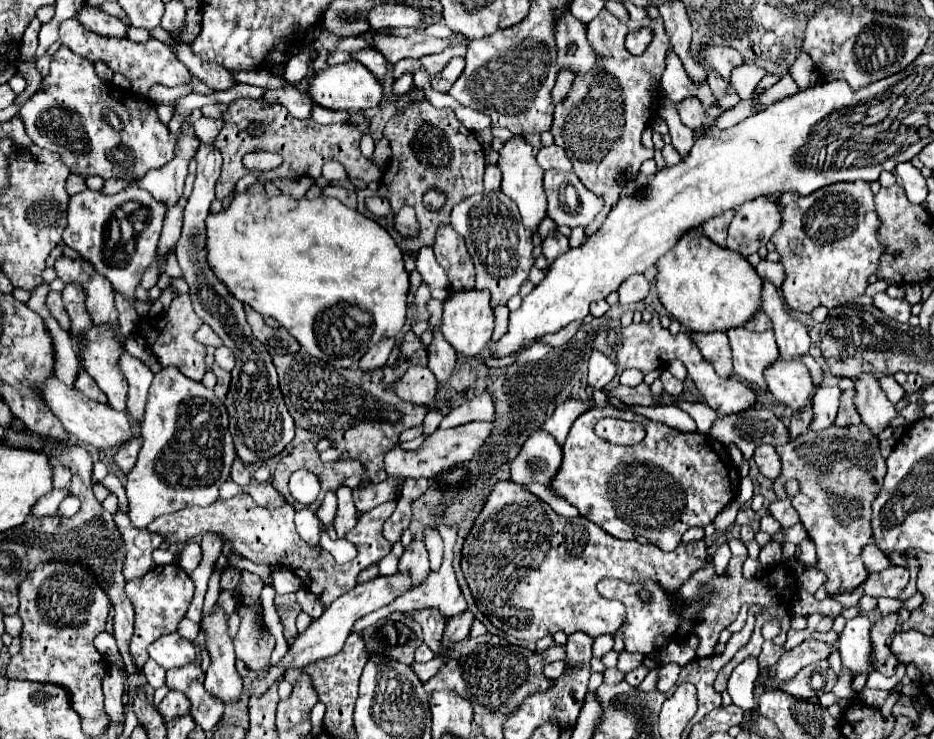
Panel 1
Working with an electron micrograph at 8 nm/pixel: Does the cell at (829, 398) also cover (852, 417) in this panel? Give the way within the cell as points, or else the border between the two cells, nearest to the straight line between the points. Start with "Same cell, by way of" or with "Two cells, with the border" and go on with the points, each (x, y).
Two cells, with the border (834, 424), (840, 407), (840, 394), (842, 394), (842, 389), (839, 387)

